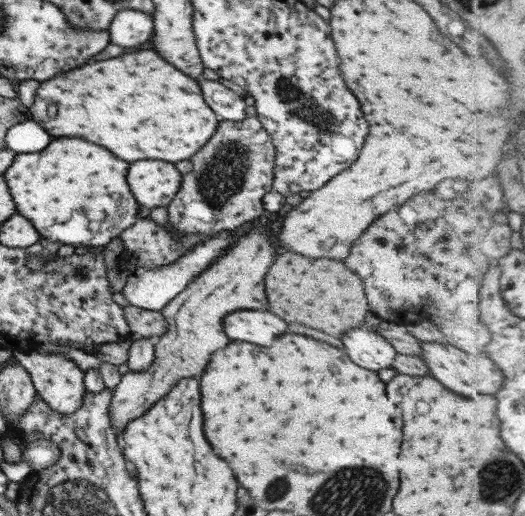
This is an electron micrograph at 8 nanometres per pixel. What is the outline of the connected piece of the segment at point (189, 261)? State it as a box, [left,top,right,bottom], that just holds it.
[121,224,251,311]

